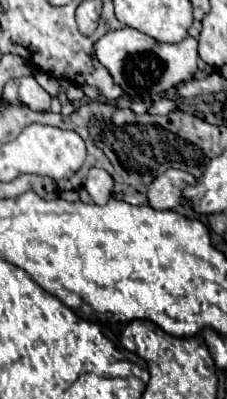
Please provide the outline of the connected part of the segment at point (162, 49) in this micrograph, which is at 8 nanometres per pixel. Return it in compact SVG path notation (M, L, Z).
M121 28L121 30L111 30L107 32L95 46L95 56L97 60L111 72L113 80L123 88L123 92L129 96L129 90L137 92L131 94L131 100L143 100L147 96L159 96L173 86L187 82L195 76L199 70L199 54L197 54L197 40L187 36L183 42L177 44L163 44L157 42L155 38L133 30L133 28Z

